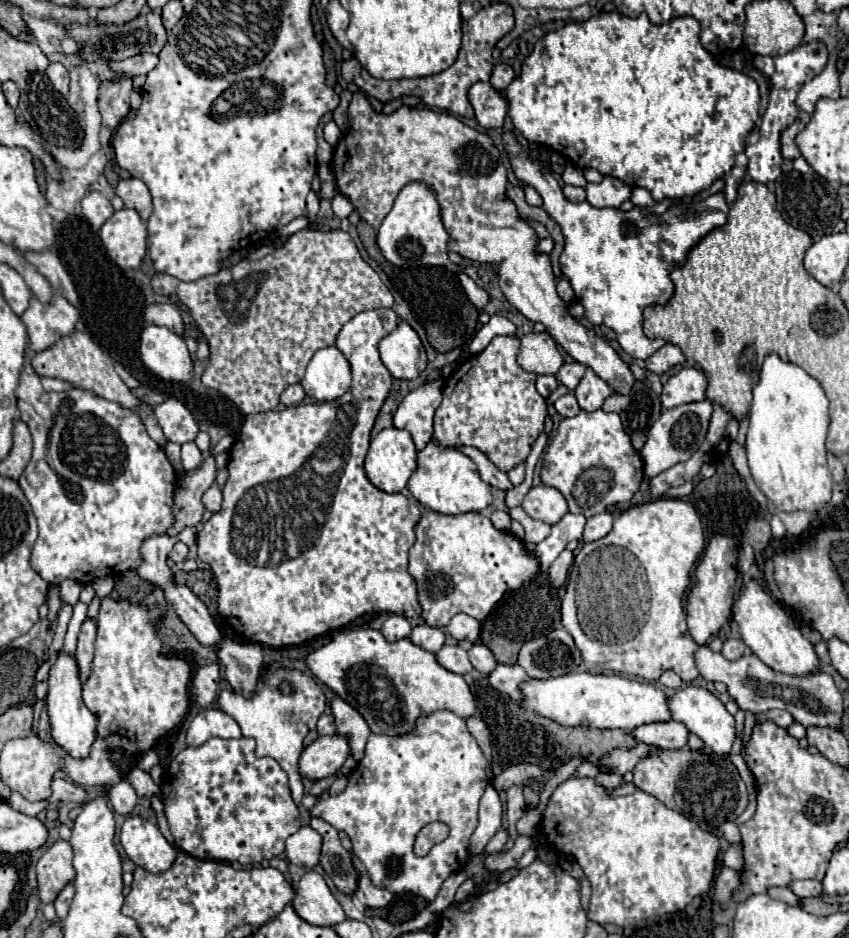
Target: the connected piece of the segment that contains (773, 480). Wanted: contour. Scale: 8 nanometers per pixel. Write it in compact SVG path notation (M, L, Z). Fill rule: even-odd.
M778 354L766 356L760 372L760 382L754 386L754 400L750 406L750 426L746 436L748 466L756 486L766 494L766 498L782 512L816 512L826 506L832 498L832 474L826 464L826 432L828 432L828 398L822 386L800 366L780 360Z

